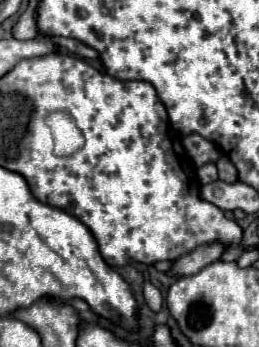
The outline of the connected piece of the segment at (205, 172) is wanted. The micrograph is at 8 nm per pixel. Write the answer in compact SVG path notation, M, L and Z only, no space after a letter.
M207 163L197 171L197 175L201 183L213 183L217 179L217 167L213 163Z

